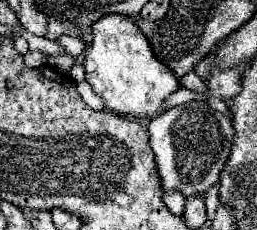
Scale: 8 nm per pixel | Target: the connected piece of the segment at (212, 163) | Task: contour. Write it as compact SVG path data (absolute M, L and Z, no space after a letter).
M188 102L180 108L170 108L152 118L148 124L150 144L156 154L162 190L180 190L186 194L206 194L218 182L218 176L230 158L230 148L236 138L232 122L212 110L206 102Z

